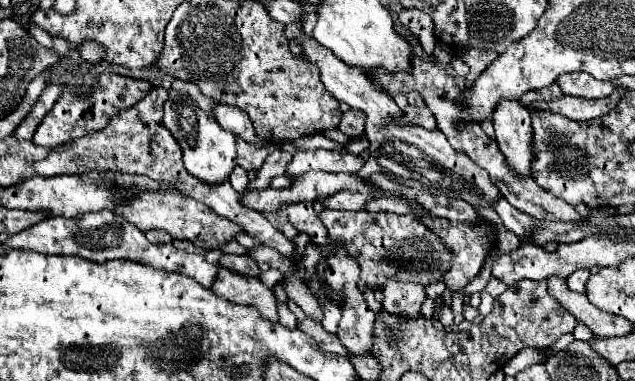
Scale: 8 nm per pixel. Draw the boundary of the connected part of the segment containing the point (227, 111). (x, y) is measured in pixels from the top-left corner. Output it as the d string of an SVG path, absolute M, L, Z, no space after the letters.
M215 104L213 106L213 118L217 120L217 124L245 140L249 140L251 144L267 144L261 138L255 136L253 124L249 120L249 116L245 116L245 112L241 112L241 108L237 106L227 106L227 104Z

